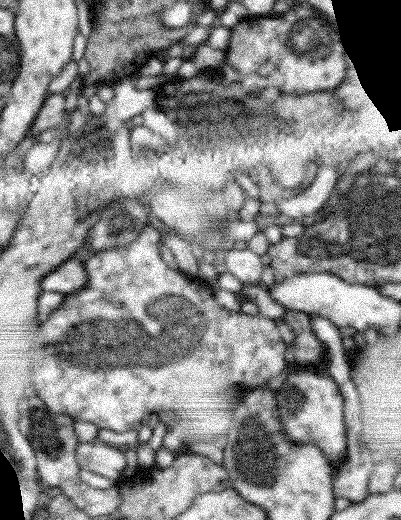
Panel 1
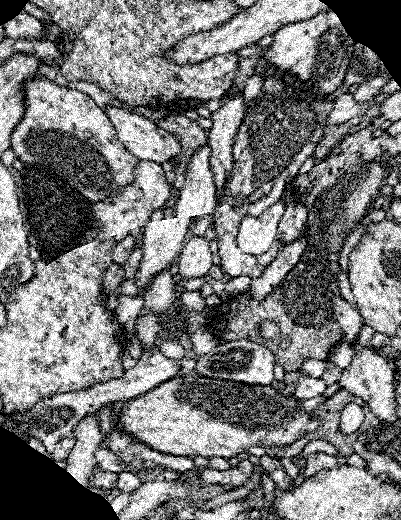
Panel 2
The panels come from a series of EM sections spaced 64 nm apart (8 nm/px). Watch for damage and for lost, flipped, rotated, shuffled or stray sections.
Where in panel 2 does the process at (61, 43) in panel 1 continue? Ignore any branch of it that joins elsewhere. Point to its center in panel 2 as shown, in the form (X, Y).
(346, 506)

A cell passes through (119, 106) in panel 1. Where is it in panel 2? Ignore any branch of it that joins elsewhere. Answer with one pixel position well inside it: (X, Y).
(306, 388)

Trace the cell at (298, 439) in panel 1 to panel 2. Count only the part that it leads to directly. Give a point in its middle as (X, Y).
(145, 139)

